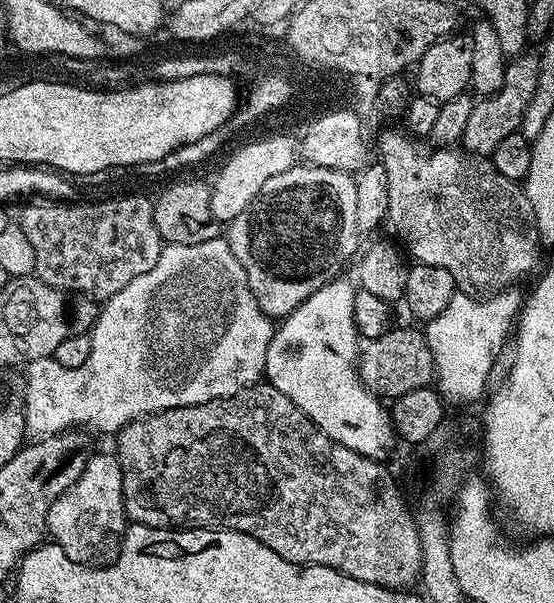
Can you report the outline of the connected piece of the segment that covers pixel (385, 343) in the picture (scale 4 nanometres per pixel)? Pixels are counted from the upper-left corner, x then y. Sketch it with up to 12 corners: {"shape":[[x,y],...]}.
{"shape":[[392,327],[362,346],[359,377],[394,399],[435,375],[426,336]]}

